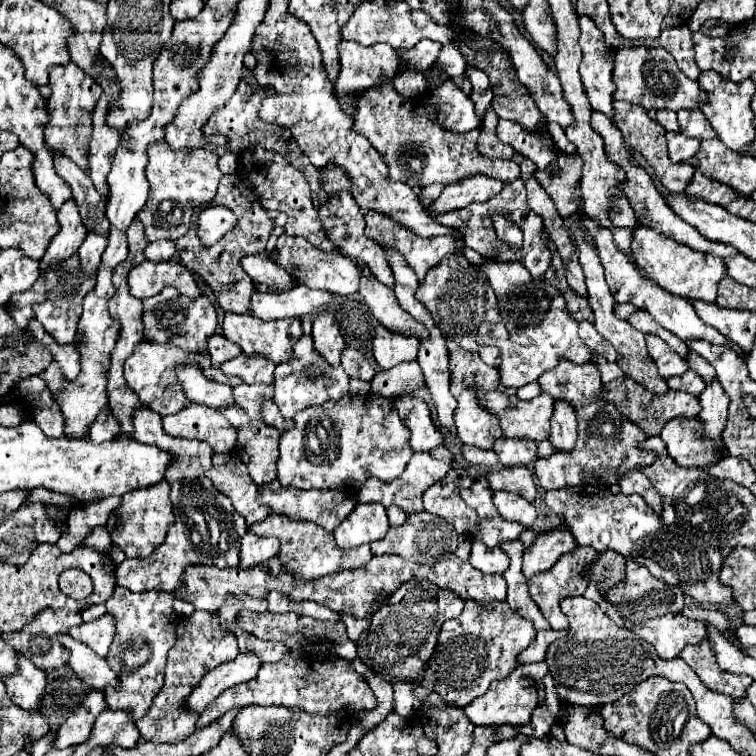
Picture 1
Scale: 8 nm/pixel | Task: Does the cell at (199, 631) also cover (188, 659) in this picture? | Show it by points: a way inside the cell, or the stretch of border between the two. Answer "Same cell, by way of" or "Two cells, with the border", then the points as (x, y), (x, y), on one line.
Same cell, by way of (195, 646)

